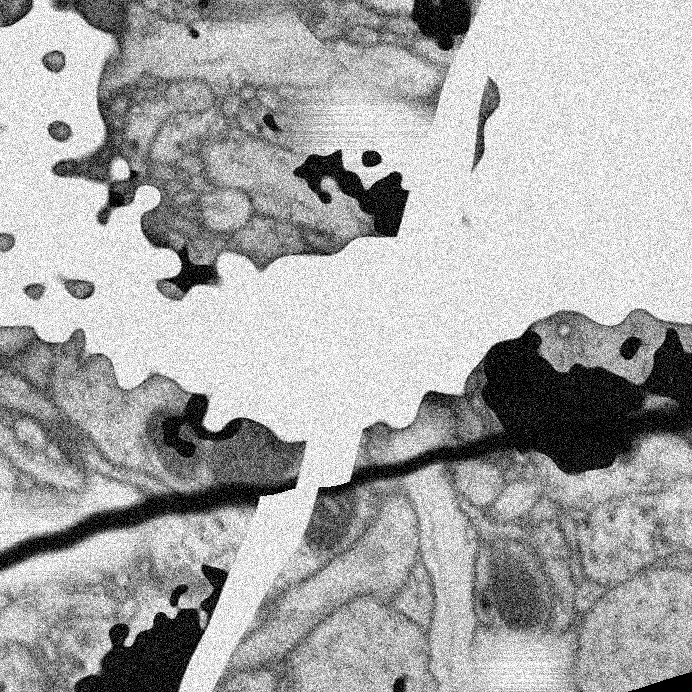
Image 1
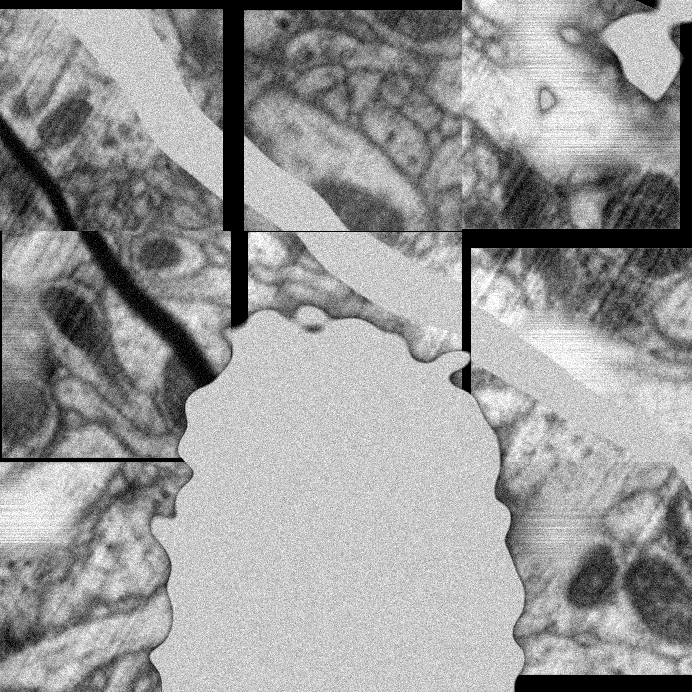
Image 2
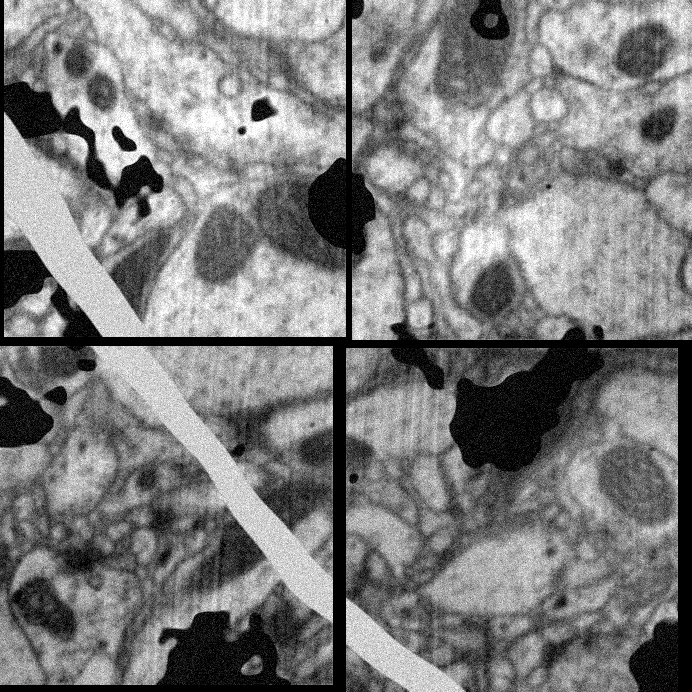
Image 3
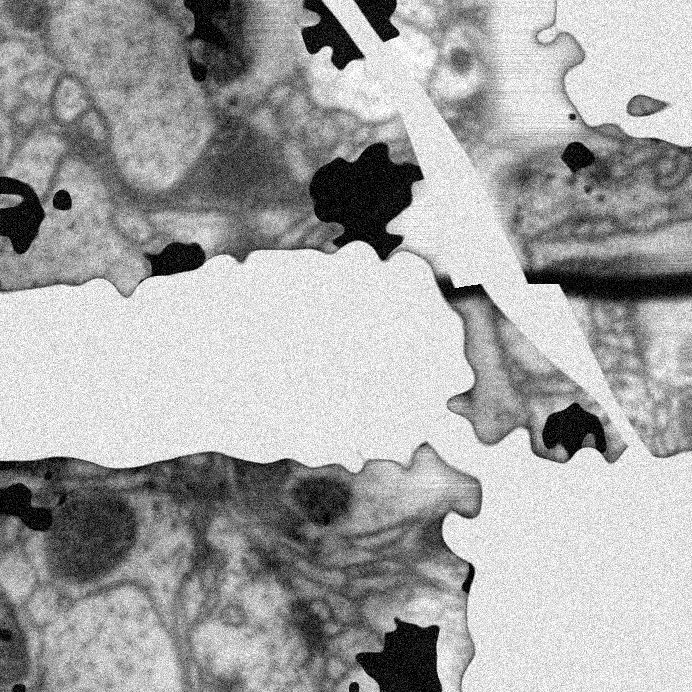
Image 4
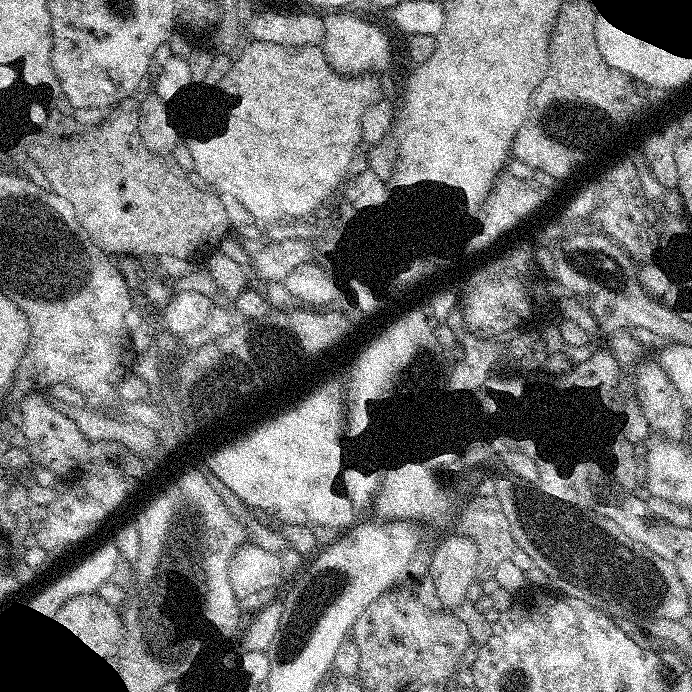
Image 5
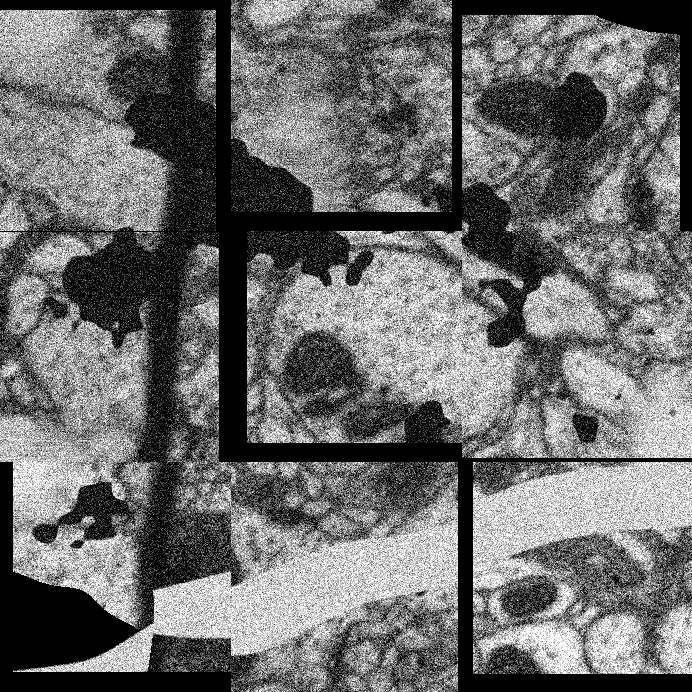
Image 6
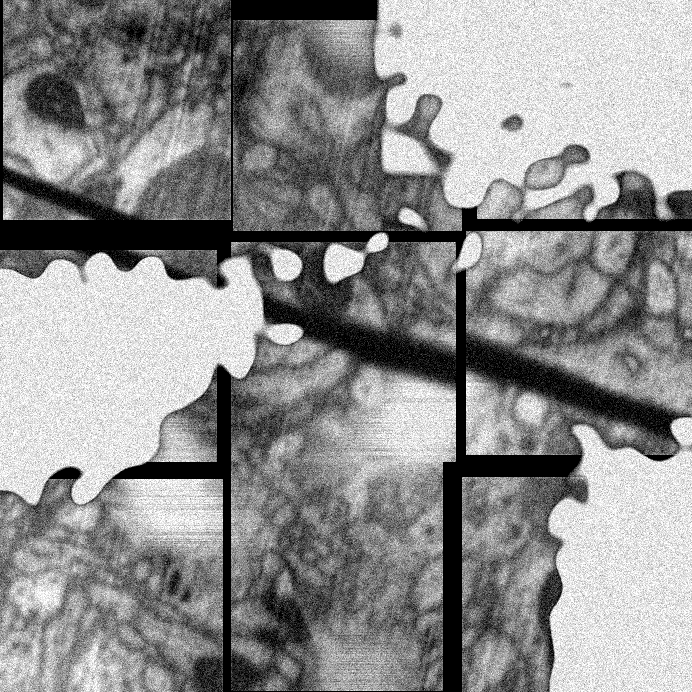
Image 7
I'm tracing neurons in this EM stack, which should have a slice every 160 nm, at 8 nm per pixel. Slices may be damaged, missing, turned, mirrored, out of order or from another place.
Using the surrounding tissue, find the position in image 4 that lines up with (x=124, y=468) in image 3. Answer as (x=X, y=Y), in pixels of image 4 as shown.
(x=526, y=389)

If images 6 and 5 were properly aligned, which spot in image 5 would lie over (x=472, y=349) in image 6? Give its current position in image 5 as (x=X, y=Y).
(x=320, y=454)

